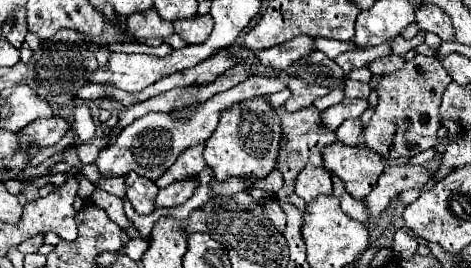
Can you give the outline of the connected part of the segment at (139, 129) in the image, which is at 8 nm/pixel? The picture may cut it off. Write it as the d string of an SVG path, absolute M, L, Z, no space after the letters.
M252 76L244 82L240 82L238 86L212 96L210 100L202 102L198 106L198 110L194 110L194 114L190 114L188 110L182 114L184 120L174 120L170 118L170 114L146 114L138 120L134 120L130 126L126 126L118 140L114 144L110 144L108 148L104 148L96 160L98 172L102 174L102 178L116 178L116 176L126 176L128 172L136 172L140 176L146 176L148 180L158 180L178 158L178 154L190 146L196 146L204 140L210 138L210 134L214 132L220 112L226 106L232 106L234 102L242 102L246 98L252 96L264 96L264 94L274 94L284 90L286 84L280 82L278 78L266 78L266 76Z

